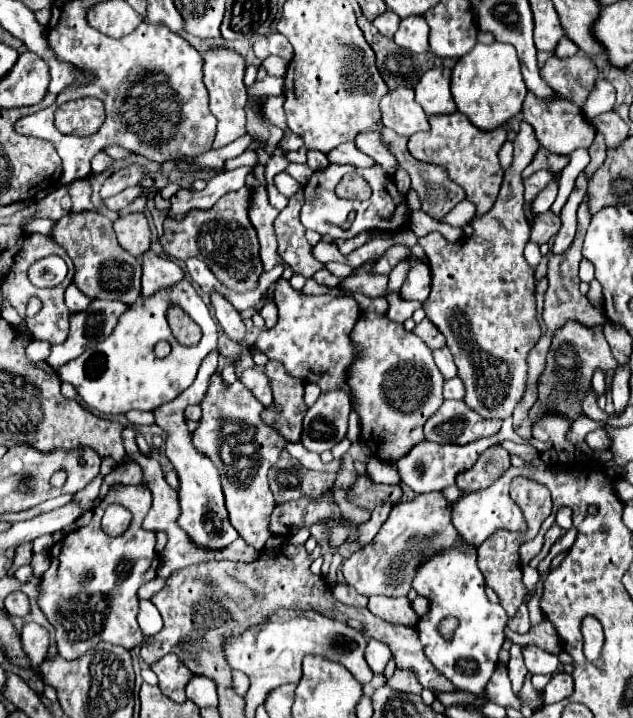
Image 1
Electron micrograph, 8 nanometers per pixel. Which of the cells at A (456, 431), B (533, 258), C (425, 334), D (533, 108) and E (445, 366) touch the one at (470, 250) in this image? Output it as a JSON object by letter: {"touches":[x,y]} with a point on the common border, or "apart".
{"A":{"touches":[478,413]},"B":{"touches":[526,258]},"C":{"touches":[438,329]},"D":{"touches":[532,129]},"E":{"touches":[453,360]}}

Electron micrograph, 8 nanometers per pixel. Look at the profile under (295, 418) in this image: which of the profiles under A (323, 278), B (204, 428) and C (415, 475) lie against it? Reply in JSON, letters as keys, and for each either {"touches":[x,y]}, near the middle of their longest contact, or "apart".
{"A":"apart","B":{"touches":[271,428]},"C":"apart"}

